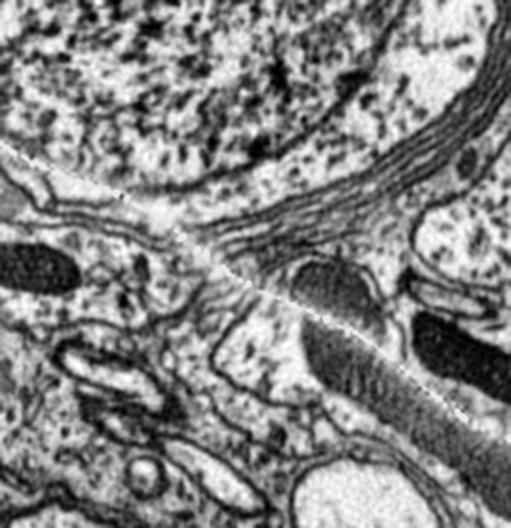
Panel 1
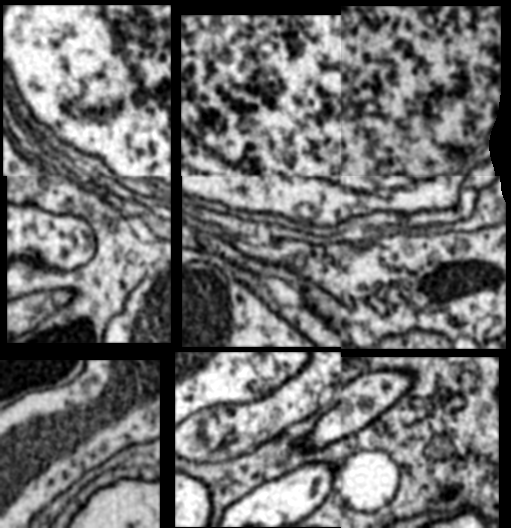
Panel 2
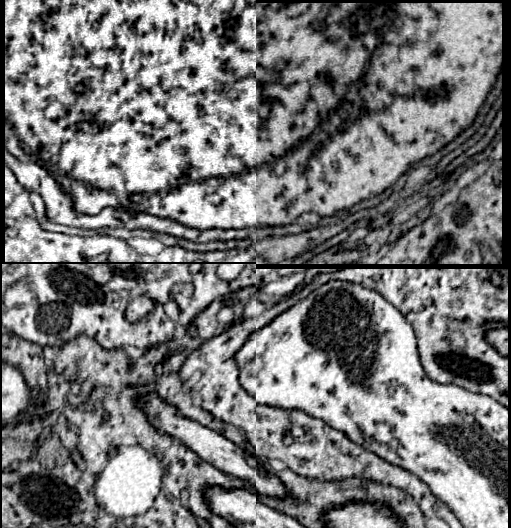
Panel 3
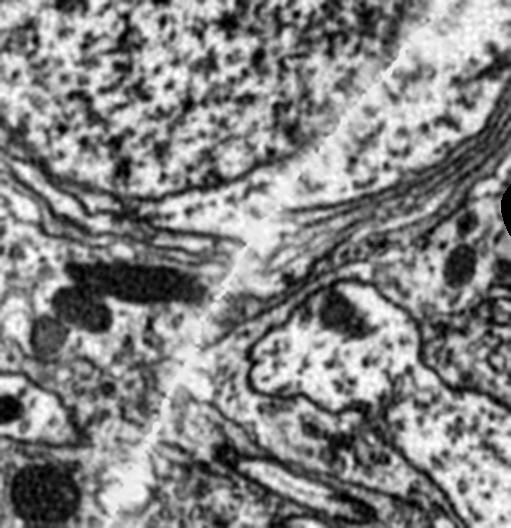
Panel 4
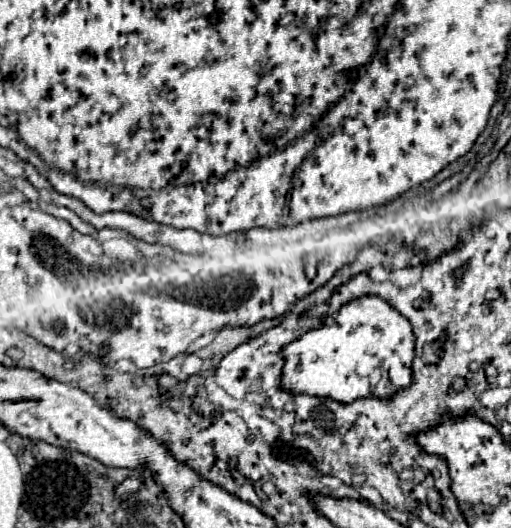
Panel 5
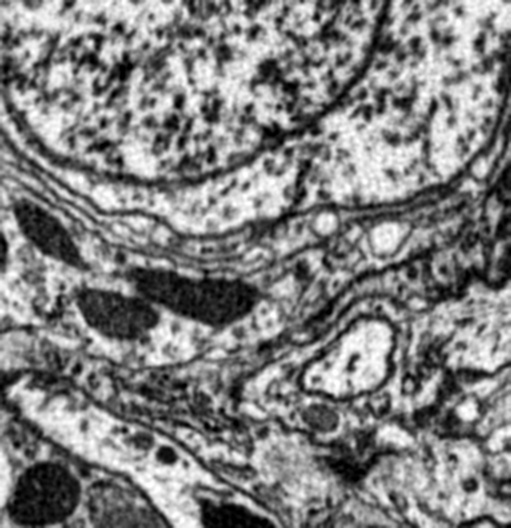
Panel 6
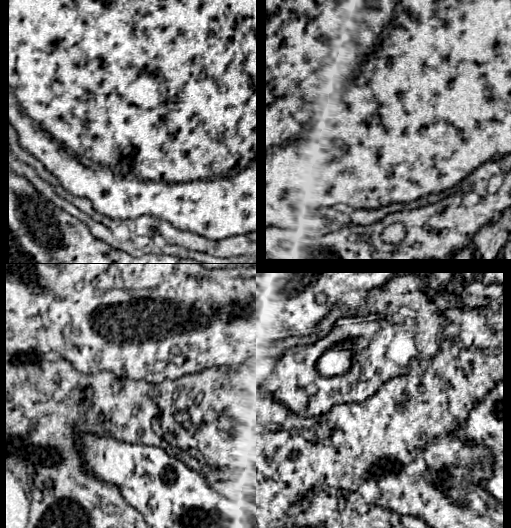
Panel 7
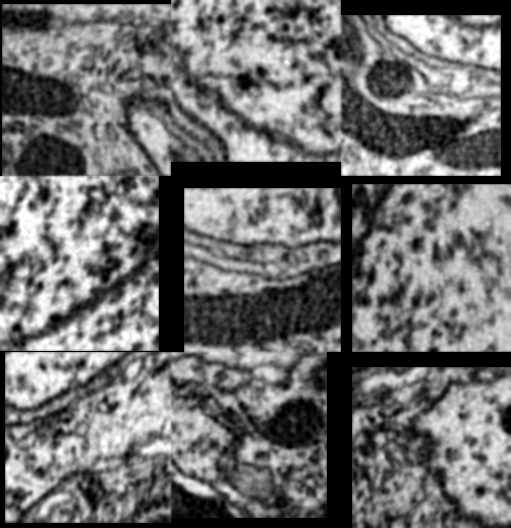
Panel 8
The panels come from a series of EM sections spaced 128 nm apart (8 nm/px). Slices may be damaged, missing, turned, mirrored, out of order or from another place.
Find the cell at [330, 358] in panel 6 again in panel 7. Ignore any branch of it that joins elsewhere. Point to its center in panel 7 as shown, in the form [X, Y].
[339, 360]

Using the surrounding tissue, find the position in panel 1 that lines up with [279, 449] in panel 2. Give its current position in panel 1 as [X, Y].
[248, 452]

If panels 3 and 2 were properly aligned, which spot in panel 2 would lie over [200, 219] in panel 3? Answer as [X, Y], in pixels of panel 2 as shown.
[327, 218]

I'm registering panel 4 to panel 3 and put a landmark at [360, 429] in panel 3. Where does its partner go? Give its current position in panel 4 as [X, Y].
[367, 421]

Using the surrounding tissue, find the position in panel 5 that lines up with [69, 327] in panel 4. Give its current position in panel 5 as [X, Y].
[79, 318]

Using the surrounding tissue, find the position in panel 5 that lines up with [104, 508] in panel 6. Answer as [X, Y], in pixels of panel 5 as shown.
[113, 511]

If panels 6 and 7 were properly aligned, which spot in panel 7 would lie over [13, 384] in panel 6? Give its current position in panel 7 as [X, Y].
[16, 409]

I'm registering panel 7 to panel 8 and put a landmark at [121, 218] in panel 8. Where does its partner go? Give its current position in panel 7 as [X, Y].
[314, 54]

